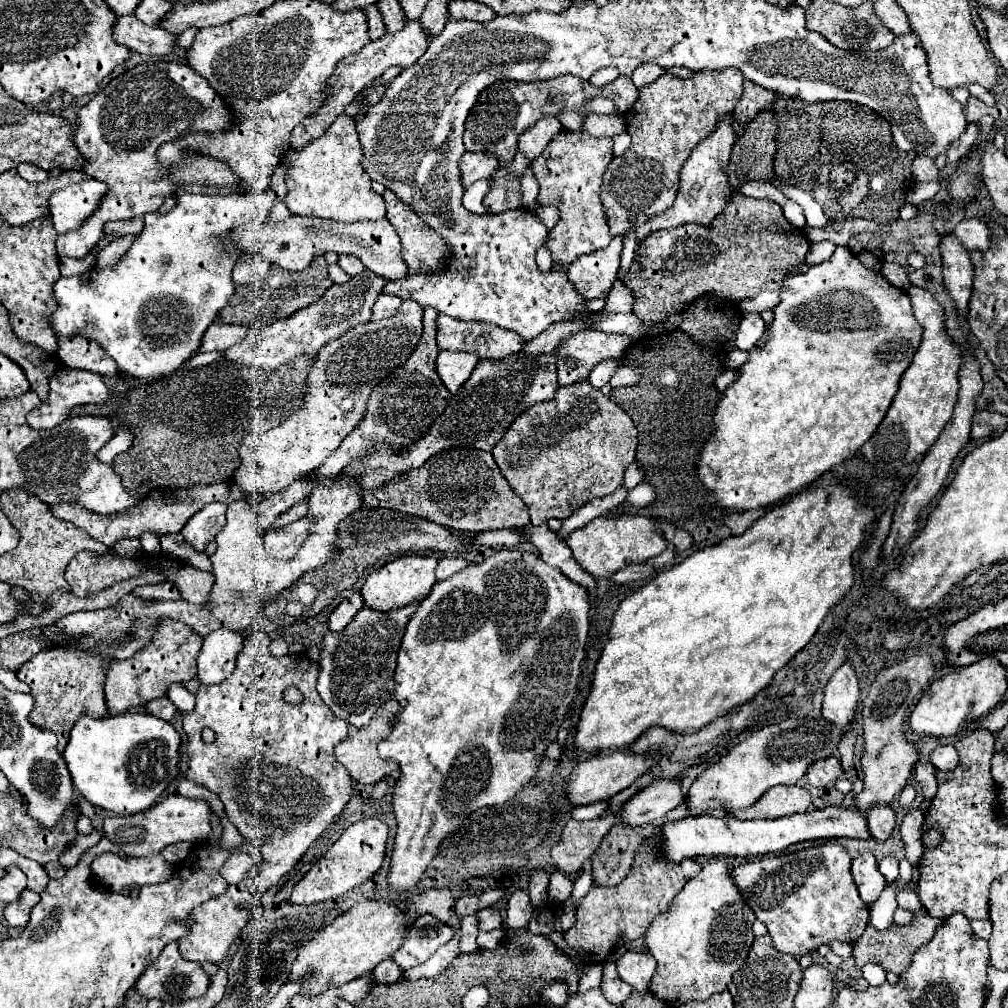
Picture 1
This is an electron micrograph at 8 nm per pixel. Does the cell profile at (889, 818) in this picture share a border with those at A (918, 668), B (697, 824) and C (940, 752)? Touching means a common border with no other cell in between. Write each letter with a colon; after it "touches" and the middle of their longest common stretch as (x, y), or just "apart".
A: touches (879, 804)
B: touches (868, 825)
C: apart

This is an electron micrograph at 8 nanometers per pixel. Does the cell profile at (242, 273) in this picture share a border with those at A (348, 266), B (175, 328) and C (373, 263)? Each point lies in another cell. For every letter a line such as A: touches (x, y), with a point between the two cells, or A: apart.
A: apart
B: touches (232, 271)
C: touches (255, 253)

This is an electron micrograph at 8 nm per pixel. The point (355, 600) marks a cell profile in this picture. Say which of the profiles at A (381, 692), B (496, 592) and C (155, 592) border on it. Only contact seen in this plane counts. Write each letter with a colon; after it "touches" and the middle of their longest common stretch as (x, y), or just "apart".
A: touches (348, 623)
B: apart
C: apart

